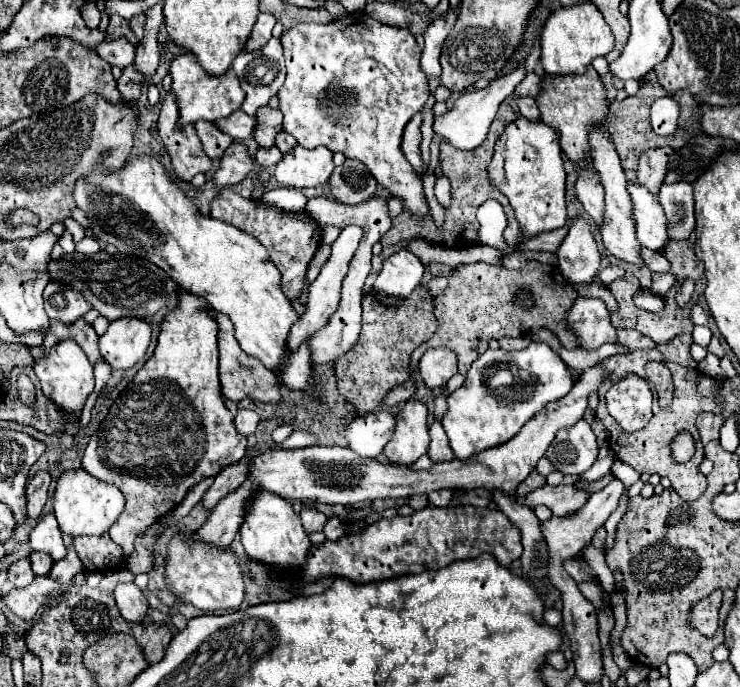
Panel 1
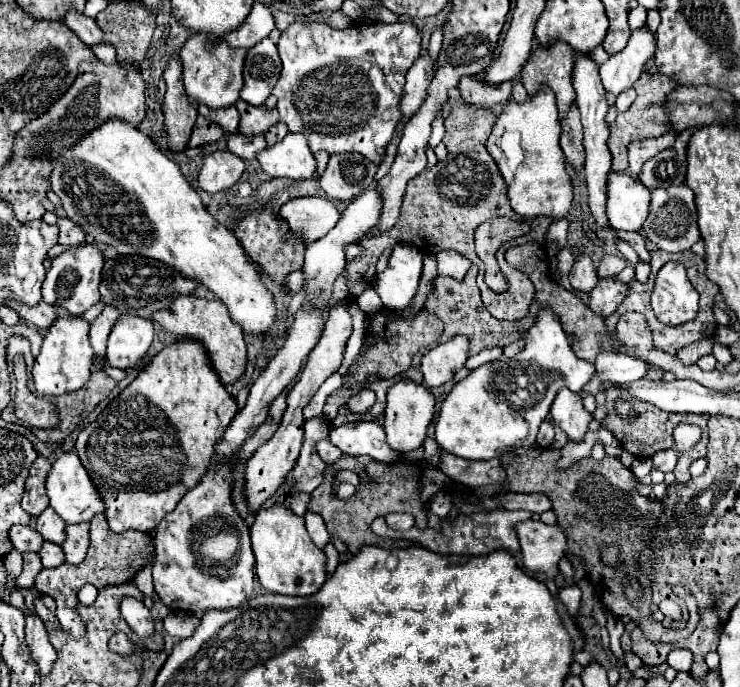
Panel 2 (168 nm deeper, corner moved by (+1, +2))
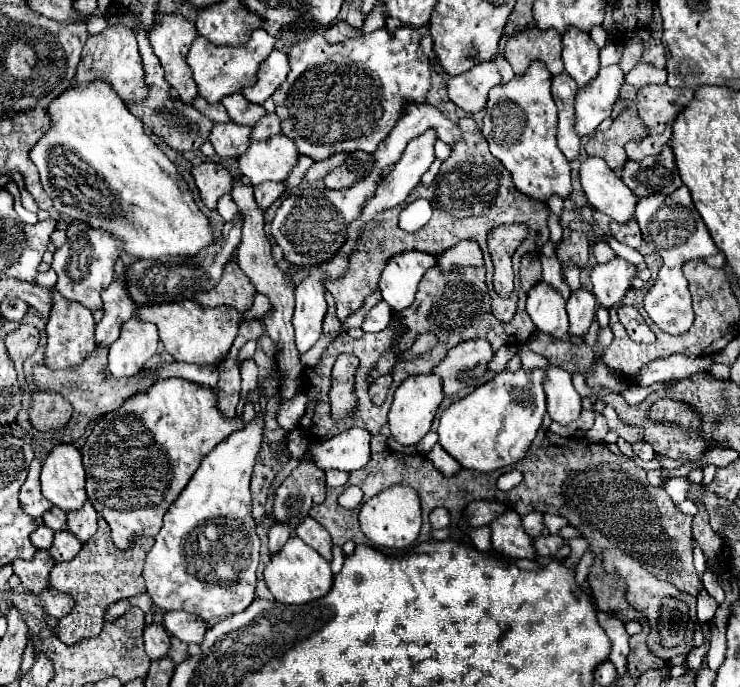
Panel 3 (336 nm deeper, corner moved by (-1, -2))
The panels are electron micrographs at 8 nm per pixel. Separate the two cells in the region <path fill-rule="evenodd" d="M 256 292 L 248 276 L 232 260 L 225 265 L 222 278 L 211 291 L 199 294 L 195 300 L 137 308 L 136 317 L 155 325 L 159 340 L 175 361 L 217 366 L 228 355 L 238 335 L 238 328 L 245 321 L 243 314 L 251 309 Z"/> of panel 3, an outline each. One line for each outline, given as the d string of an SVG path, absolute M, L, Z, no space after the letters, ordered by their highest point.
M232 260L225 265L225 271L223 271L218 285L211 291L199 294L195 300L212 308L235 307L239 313L244 314L245 311L251 309L256 292L256 288L248 276L240 269L237 262Z
M198 300L166 303L162 306L137 308L136 317L155 325L159 340L175 361L199 366L217 366L232 347L244 315L229 306L208 307Z

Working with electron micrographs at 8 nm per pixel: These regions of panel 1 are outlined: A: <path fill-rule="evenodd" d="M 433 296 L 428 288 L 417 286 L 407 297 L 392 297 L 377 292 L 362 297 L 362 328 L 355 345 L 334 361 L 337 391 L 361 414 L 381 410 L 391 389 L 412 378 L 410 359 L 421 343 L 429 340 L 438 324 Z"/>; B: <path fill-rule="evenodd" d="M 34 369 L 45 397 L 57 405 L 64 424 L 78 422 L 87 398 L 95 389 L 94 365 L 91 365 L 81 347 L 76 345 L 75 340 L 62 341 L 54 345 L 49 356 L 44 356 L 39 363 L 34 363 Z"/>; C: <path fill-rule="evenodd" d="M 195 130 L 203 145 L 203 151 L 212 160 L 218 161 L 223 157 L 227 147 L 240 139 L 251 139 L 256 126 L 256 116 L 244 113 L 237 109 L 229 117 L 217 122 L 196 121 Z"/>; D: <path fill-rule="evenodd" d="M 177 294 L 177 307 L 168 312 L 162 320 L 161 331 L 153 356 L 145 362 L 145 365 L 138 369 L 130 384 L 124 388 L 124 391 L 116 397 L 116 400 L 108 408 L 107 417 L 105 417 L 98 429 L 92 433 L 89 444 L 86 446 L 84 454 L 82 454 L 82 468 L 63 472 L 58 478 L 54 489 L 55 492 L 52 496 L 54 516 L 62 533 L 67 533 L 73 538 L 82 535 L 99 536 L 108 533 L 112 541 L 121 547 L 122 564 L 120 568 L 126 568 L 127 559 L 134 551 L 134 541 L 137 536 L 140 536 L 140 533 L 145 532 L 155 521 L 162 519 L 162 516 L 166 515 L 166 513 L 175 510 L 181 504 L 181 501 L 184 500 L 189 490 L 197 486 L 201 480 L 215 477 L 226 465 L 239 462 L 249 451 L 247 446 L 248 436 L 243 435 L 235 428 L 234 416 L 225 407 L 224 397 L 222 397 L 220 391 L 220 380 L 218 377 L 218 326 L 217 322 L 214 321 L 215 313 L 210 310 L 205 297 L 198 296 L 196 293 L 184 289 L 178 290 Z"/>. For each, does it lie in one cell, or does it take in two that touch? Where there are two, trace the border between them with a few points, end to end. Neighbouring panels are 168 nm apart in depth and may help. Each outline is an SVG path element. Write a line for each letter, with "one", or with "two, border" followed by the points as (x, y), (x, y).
A: one
B: one
C: two, border (216, 122), (216, 125), (234, 140)
D: two, border (82, 468), (96, 478), (113, 484), (124, 497), (124, 507), (108, 532)

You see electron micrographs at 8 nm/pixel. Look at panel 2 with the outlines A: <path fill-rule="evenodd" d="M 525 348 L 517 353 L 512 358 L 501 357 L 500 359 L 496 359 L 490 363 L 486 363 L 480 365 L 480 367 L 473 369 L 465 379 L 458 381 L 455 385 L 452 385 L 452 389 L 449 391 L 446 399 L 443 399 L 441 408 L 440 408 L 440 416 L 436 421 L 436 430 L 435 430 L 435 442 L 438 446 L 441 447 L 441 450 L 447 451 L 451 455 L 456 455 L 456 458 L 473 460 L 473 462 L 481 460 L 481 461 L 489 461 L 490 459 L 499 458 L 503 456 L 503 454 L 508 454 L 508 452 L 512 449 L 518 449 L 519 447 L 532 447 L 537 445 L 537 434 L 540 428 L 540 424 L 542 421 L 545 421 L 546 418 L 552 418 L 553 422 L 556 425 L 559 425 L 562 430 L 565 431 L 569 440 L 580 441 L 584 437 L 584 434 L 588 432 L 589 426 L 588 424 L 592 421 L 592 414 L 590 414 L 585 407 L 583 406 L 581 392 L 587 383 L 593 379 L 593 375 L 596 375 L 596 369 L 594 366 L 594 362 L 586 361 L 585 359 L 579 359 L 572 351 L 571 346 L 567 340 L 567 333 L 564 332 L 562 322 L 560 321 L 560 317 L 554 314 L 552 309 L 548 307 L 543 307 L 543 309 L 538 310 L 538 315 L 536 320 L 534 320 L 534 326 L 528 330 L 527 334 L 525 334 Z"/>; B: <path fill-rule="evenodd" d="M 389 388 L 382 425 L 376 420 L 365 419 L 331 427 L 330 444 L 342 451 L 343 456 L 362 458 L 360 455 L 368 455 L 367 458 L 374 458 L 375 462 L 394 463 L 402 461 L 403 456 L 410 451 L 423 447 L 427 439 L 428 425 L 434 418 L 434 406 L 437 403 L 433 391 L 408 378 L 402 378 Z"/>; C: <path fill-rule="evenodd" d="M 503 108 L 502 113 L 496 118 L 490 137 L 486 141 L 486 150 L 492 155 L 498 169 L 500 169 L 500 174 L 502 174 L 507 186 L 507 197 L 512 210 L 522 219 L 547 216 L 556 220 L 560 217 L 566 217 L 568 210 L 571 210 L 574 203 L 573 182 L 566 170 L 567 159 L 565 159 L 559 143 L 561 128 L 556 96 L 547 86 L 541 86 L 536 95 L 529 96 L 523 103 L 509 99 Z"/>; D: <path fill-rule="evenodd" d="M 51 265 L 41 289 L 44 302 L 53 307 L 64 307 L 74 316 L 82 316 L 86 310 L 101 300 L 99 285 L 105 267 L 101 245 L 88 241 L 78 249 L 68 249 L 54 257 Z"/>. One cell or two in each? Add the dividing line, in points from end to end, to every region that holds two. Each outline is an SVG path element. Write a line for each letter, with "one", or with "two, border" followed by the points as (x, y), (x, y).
A: two, border (580, 394), (563, 387), (551, 402), (548, 411), (549, 417)
B: two, border (383, 424), (386, 442), (402, 456)
C: one
D: one

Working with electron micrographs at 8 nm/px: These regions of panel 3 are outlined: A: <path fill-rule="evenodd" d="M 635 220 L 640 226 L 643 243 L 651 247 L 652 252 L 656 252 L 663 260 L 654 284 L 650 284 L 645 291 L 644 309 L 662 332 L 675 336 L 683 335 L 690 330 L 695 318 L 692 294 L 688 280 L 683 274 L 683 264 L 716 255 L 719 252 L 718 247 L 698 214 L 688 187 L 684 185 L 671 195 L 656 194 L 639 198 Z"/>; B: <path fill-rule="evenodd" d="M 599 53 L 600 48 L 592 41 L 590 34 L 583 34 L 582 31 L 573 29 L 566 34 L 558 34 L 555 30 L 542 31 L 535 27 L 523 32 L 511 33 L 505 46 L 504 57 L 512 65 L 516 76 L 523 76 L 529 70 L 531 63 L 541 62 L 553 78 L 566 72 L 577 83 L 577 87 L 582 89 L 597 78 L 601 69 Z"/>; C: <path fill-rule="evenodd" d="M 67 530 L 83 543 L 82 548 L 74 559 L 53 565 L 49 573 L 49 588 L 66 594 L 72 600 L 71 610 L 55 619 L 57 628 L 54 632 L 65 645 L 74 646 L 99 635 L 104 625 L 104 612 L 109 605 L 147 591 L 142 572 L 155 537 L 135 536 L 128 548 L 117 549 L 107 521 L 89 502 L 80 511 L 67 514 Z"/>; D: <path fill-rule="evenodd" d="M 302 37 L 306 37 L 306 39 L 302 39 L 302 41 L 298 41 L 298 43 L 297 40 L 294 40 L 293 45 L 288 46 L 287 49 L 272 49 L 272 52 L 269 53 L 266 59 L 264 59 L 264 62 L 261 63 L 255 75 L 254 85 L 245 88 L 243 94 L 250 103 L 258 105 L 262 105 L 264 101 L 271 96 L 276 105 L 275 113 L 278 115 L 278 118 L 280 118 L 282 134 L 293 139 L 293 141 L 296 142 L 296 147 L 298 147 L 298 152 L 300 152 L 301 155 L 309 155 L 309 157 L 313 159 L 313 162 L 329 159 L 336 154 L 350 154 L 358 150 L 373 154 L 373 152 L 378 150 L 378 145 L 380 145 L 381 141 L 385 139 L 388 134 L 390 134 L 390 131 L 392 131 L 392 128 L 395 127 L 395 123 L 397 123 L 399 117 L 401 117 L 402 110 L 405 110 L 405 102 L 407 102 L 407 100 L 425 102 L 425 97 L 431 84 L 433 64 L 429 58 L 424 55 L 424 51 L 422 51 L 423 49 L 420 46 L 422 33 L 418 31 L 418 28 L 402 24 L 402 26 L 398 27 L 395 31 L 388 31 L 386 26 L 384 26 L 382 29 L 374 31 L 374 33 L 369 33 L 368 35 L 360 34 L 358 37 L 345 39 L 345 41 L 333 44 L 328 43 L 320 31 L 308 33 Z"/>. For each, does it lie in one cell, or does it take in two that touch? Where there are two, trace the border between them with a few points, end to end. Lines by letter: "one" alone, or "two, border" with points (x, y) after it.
A: one
B: two, border (561, 34), (562, 50), (560, 56), (565, 71)
C: two, border (99, 516), (93, 536), (83, 544)
D: two, border (286, 49), (288, 61), (286, 78), (270, 95)

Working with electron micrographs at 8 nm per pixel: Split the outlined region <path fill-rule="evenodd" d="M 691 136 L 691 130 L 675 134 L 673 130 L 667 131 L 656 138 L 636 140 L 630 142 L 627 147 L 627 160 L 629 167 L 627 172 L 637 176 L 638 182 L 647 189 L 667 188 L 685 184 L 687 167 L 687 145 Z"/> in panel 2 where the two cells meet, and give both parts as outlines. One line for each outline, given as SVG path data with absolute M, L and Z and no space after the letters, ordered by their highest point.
M671 130L664 133L664 136L659 135L656 138L630 142L627 147L629 167L627 167L626 171L633 176L637 176L648 159L653 157L653 155L658 154L659 151L667 149L674 144L676 136L677 134Z
M691 130L678 133L671 147L648 159L637 175L638 182L651 190L685 184L690 136Z

